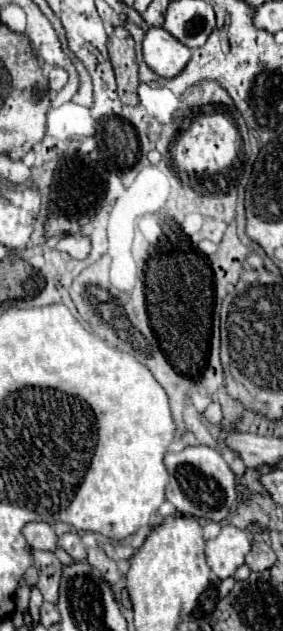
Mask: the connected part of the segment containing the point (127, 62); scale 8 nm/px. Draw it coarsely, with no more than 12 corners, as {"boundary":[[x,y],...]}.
{"boundary":[[124,26],[108,36],[118,94],[138,104],[134,40]]}

